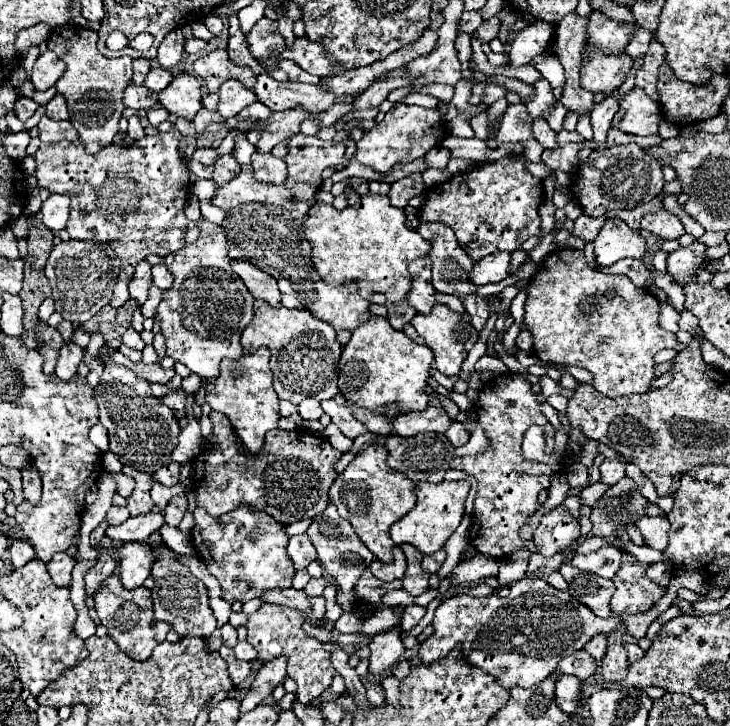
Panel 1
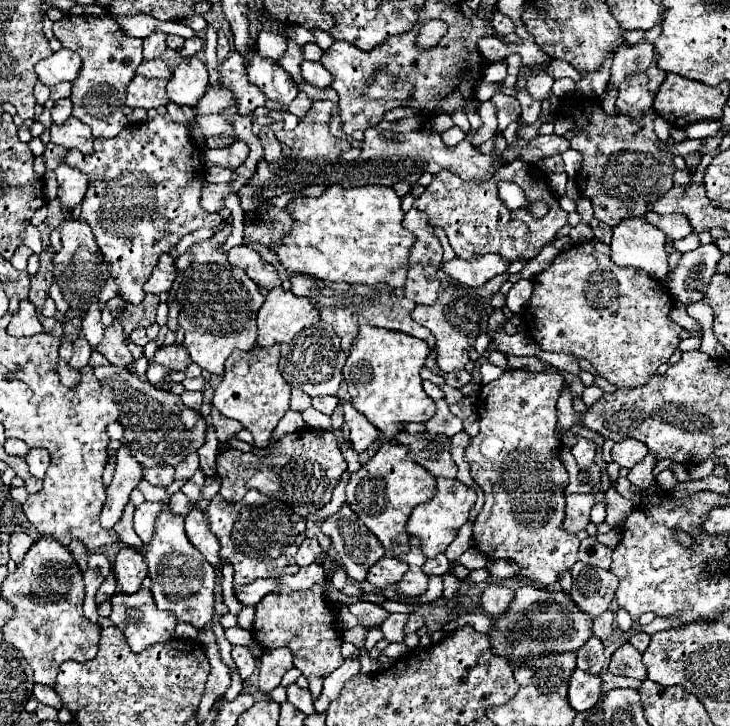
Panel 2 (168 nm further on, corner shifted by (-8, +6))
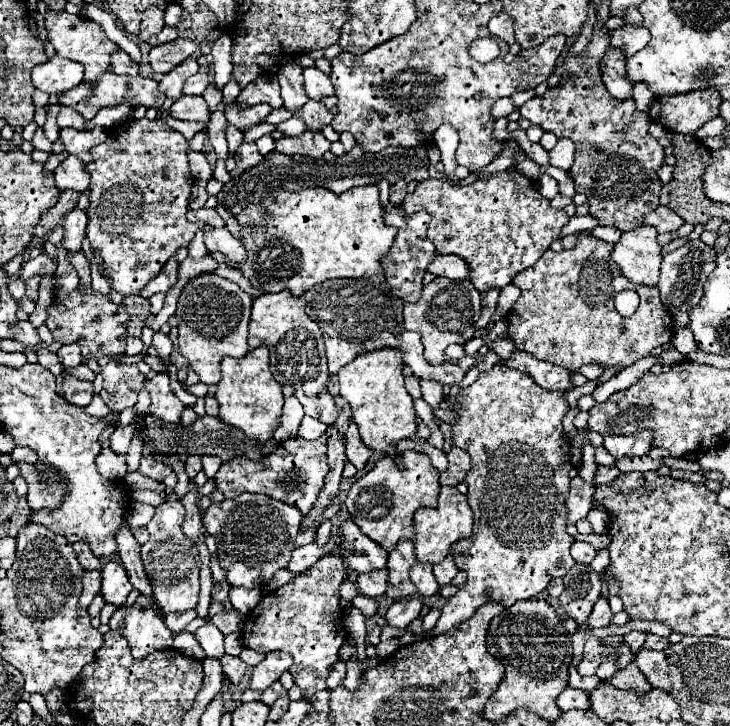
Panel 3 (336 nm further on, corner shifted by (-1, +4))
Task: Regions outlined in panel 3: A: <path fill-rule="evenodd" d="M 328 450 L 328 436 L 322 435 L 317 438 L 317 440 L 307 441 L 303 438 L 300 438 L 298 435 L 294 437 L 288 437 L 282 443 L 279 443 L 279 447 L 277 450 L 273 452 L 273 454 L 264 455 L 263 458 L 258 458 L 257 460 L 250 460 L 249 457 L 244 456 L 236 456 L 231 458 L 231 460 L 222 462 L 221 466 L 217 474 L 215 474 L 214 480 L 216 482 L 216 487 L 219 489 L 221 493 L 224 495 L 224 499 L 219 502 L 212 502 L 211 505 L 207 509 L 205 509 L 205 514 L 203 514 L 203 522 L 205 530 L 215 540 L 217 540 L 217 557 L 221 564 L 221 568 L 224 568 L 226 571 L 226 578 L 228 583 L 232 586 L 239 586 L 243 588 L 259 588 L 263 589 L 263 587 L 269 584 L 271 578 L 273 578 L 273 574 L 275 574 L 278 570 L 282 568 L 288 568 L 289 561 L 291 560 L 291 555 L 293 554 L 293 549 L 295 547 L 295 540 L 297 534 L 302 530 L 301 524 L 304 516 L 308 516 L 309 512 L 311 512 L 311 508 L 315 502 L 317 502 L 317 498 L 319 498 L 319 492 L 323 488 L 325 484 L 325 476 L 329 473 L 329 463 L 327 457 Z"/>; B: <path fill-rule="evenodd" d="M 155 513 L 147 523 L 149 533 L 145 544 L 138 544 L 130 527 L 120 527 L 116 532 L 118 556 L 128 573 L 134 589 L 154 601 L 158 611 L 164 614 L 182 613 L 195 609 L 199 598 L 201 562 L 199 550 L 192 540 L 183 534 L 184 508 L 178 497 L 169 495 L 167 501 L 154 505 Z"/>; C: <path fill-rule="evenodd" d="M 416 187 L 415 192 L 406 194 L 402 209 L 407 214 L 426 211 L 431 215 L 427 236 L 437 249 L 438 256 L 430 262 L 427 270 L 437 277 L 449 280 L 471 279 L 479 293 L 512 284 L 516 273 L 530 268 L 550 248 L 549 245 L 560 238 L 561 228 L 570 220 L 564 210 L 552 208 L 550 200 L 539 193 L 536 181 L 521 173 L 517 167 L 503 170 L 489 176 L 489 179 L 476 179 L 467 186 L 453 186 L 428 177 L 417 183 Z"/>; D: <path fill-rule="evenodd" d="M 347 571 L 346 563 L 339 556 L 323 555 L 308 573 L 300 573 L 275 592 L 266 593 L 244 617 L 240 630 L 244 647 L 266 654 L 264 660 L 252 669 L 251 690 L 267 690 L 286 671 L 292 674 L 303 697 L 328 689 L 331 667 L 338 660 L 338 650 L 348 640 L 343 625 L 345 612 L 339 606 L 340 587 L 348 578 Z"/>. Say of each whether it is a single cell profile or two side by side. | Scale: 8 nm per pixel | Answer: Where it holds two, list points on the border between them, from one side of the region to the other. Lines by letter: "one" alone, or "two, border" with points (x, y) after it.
A: two, border (224, 499), (235, 497), (245, 491), (264, 493), (296, 507), (303, 516)
B: two, border (141, 545), (139, 553), (145, 575), (151, 587), (152, 598)
C: two, border (438, 255), (458, 254), (468, 265), (470, 278)
D: two, border (265, 653), (273, 650), (282, 650), (288, 653), (292, 658), (288, 671)

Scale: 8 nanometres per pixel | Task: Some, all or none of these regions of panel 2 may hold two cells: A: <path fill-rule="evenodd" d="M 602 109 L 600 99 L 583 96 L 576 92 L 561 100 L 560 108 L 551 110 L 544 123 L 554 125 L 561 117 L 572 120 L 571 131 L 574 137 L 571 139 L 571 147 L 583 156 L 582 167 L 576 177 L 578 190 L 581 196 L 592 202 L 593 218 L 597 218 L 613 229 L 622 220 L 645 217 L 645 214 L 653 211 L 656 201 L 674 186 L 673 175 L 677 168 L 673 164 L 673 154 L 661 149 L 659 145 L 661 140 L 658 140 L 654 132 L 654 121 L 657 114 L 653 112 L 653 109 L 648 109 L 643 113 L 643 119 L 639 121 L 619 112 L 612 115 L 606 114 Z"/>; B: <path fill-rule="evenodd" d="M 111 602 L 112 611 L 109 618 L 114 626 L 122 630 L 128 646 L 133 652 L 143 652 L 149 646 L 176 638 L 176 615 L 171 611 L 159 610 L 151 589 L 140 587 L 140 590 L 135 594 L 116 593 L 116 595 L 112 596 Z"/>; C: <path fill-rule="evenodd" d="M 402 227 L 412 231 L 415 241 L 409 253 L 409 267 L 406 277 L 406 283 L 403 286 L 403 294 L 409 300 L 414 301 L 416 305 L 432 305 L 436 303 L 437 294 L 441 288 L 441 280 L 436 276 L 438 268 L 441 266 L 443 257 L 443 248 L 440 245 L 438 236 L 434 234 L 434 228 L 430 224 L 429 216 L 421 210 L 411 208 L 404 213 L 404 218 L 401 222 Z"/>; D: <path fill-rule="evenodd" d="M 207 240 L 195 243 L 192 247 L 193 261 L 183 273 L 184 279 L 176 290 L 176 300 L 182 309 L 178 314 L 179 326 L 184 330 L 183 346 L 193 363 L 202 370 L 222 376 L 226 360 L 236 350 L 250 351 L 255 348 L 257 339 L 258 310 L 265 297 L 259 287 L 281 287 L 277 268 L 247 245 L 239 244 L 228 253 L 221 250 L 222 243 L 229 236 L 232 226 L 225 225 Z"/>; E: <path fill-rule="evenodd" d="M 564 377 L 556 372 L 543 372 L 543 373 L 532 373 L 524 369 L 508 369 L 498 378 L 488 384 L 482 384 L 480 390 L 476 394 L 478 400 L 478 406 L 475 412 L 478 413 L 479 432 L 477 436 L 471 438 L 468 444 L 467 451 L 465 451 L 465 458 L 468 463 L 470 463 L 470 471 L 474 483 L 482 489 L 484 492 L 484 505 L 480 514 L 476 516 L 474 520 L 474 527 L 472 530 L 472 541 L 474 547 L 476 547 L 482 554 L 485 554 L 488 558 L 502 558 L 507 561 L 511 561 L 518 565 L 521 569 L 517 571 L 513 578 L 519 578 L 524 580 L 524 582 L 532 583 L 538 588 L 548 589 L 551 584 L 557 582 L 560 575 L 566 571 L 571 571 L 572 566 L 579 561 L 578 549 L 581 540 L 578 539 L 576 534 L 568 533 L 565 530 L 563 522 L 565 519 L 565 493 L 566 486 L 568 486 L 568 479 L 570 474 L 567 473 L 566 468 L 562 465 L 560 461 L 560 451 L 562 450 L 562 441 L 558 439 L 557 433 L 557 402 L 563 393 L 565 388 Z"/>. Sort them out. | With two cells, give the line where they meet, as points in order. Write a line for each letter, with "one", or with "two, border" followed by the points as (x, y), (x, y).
A: one
B: one
C: one
D: two, border (227, 253), (227, 259), (233, 265), (239, 267), (258, 287)
E: one

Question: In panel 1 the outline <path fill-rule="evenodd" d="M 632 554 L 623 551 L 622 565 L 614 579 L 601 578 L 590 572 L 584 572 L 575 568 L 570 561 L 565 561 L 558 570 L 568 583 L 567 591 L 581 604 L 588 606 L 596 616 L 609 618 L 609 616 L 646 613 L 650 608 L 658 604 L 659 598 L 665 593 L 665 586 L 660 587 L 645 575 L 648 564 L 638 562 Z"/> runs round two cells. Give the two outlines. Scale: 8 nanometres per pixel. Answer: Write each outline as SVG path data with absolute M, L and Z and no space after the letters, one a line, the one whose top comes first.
M623 551L621 568L613 579L615 592L610 600L610 609L615 615L646 613L665 593L665 586L660 587L645 575L648 564L636 559Z
M565 561L558 570L568 583L567 591L581 604L588 606L596 616L609 618L614 613L610 609L610 600L615 592L613 579L601 578L590 572L575 568L570 561Z

